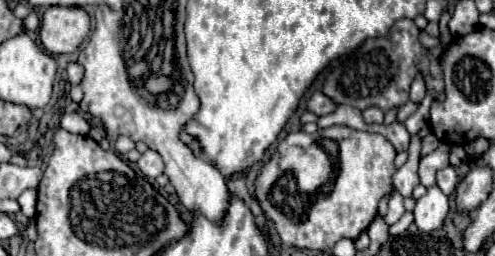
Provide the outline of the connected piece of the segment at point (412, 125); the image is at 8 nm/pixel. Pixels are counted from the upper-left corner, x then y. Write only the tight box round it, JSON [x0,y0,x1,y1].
[405,91,431,135]

